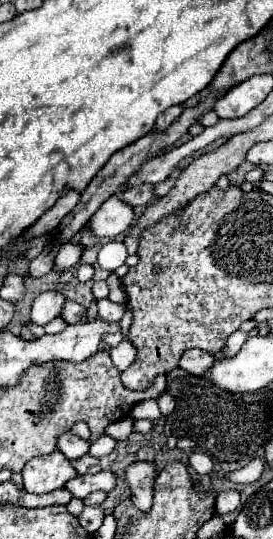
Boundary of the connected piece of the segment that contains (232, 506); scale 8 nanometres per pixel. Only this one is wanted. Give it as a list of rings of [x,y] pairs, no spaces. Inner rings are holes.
[[[225,491],[217,497],[215,501],[215,507],[219,513],[229,513],[229,511],[235,511],[239,507],[239,495],[237,491]]]

